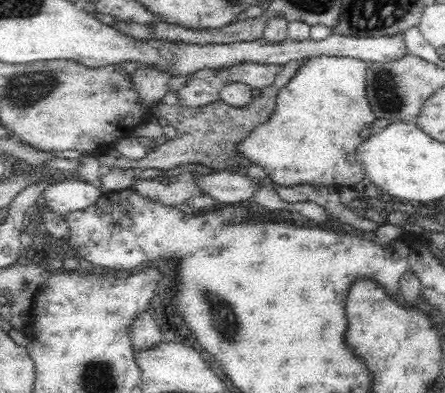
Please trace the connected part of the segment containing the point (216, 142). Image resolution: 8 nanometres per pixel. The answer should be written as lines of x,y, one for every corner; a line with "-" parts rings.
309,58
293,59
291,62
282,65
282,69
276,74
273,84
262,89
258,96
254,96
247,104
242,107
233,107
225,104
221,99
214,100
199,108
181,108
178,106
167,106
166,104
155,103
150,107
150,116
165,118
168,124
176,128
175,138
159,145
155,151
147,153
142,159
131,160
122,157
114,148
110,148
105,153
96,154
102,172
120,168
121,170
149,170
149,168
160,168
171,170
179,164
197,164
209,167
210,170
227,168
227,158
236,155
234,144
242,138
251,134
255,126
263,124
276,107
278,92
299,72
301,66
305,66

